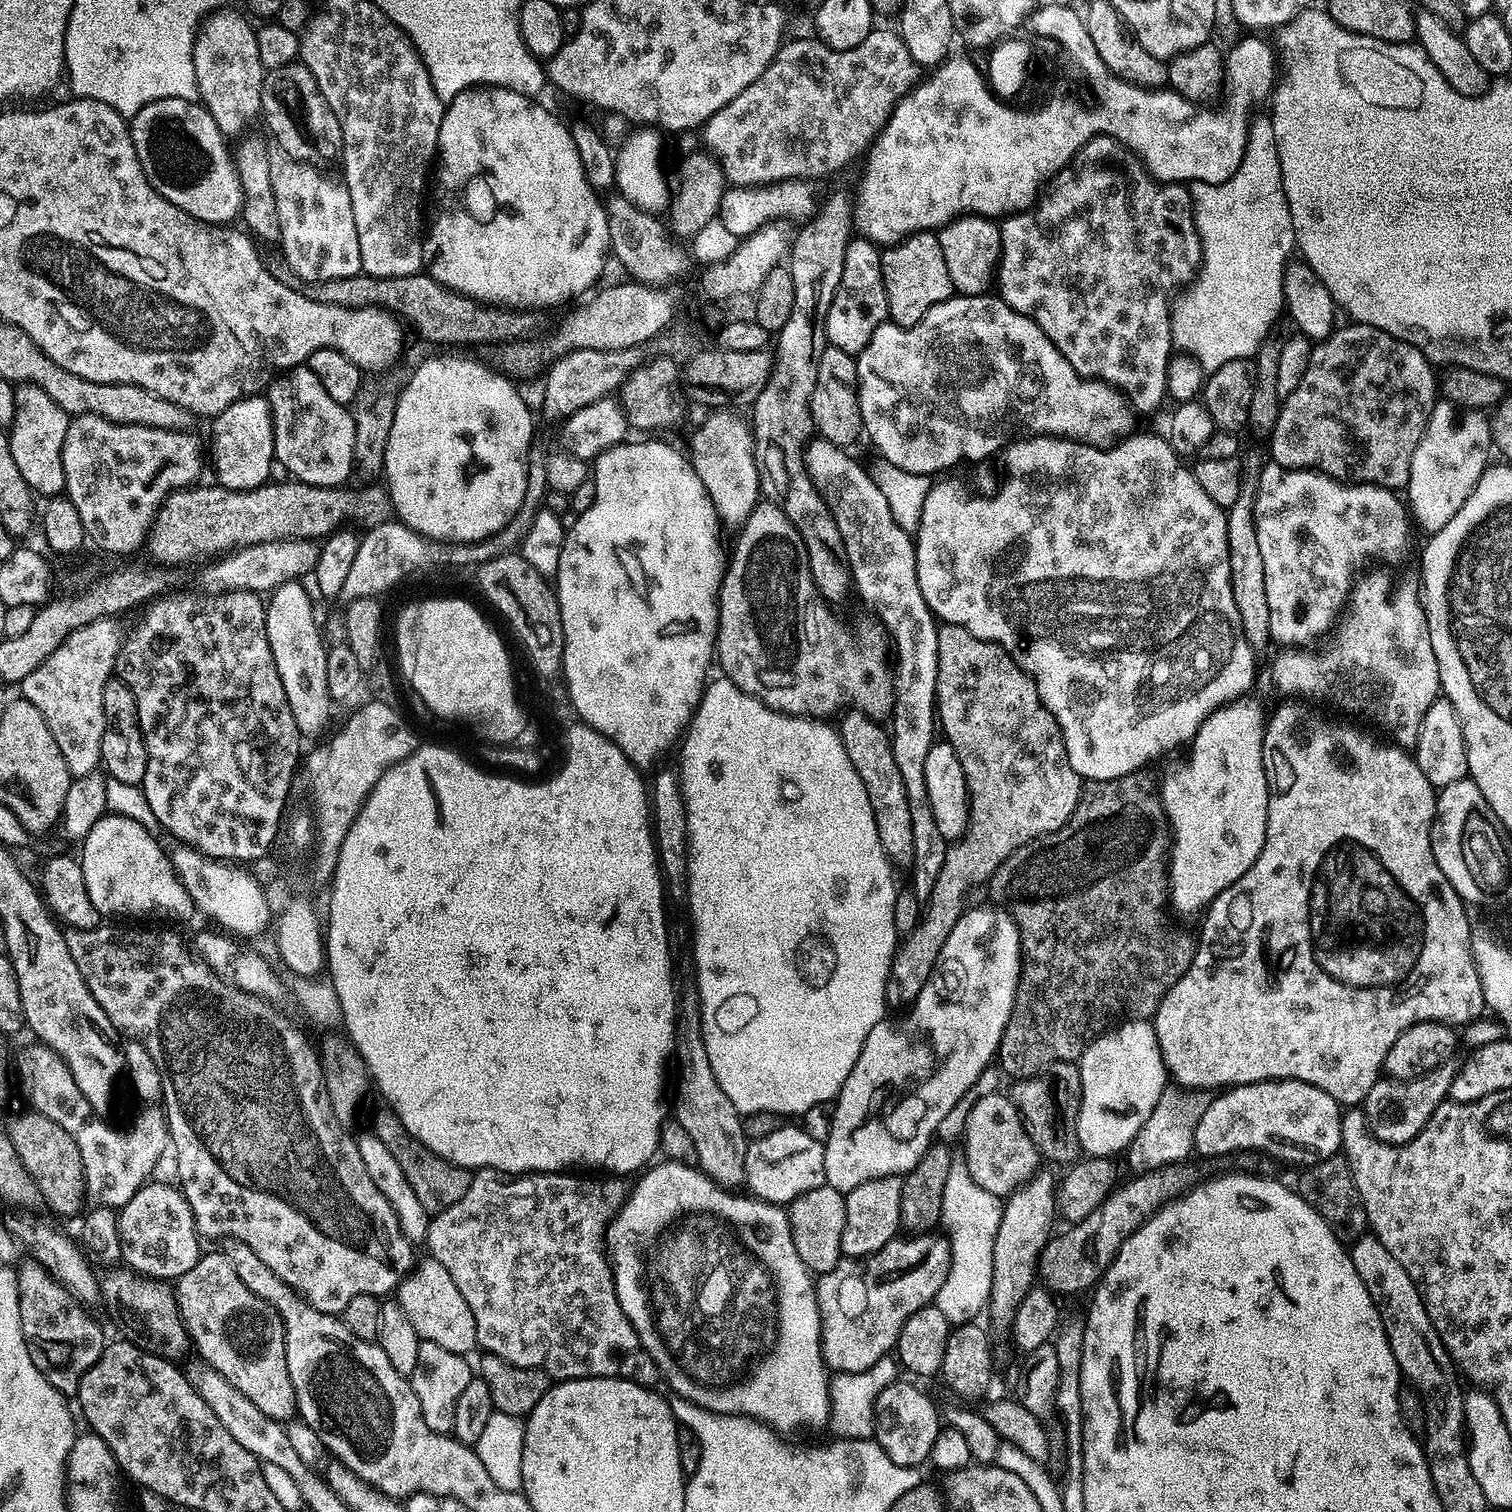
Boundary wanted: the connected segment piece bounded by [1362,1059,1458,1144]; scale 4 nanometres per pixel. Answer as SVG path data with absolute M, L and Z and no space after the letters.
M1450 1059L1413 1080L1376 1080L1374 1086L1370 1086L1370 1094L1366 1094L1362 1105L1362 1115L1368 1120L1369 1130L1387 1144L1405 1144L1413 1140L1422 1126L1430 1122L1430 1114L1434 1114L1434 1110L1438 1110L1438 1106L1449 1099L1448 1091L1456 1077L1457 1067L1457 1061Z

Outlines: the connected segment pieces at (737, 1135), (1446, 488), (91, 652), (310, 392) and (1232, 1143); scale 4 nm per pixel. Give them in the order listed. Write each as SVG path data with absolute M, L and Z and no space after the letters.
M688 978L678 988L676 1002L676 1051L674 1064L680 1067L680 1081L676 1084L676 1112L674 1119L682 1122L690 1139L698 1149L698 1167L711 1180L729 1190L736 1190L744 1184L746 1174L746 1150L750 1141L744 1137L742 1116L736 1111L734 1102L726 1098L714 1070L710 1070L710 1058L702 1034L700 1013L700 992L695 979Z
M1437 399L1418 450L1410 458L1406 504L1419 531L1421 528L1424 534L1431 534L1442 530L1462 510L1462 502L1470 498L1474 486L1478 486L1478 478L1489 468L1488 455L1493 452L1492 421L1481 409L1463 408L1450 400Z
M105 618L74 630L74 634L18 686L19 691L24 691L21 692L23 699L42 710L42 718L46 718L46 726L50 726L50 734L54 734L54 742L58 742L58 750L62 750L62 758L66 758L73 778L101 767L102 734L106 726L102 690L116 672L116 658L122 643L122 636L116 633L116 623L115 619Z
M306 366L287 369L283 374L271 381L266 389L266 397L272 408L273 418L273 450L275 457L286 466L289 477L301 484L313 484L323 488L335 488L343 485L344 480L354 469L354 418L345 405L334 402L330 394L326 394L322 382L318 382L318 374Z
M1297 1080L1237 1084L1213 1095L1194 1130L1193 1149L1204 1156L1265 1152L1288 1164L1307 1166L1337 1155L1346 1132L1340 1128L1341 1105L1326 1090Z

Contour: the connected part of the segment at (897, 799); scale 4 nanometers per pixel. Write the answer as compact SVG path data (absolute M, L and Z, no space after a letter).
M850 708L843 715L838 723L842 746L846 746L846 754L854 770L858 770L866 794L870 794L870 810L874 810L878 842L882 842L882 850L889 860L911 862L914 858L914 830L910 823L910 802L906 802L906 786L902 782L902 773L898 771L898 762L894 762L891 735L881 721L873 720L862 710Z

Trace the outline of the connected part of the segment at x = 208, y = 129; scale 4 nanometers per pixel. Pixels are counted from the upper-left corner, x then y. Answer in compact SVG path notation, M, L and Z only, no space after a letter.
M162 98L158 102L150 102L146 106L142 106L142 110L138 110L138 114L131 117L130 127L132 129L134 150L138 154L138 162L146 174L146 178L150 182L150 186L154 186L154 190L158 190L158 194L162 194L162 198L166 198L170 202L174 202L174 206L178 206L178 210L186 210L186 214L190 214L194 218L198 218L207 224L228 226L235 221L232 220L235 216L237 219L237 217L241 215L244 206L244 191L242 190L240 179L236 173L236 161L230 148L228 152L229 141L226 139L224 133L218 130L218 122L214 122L214 118L208 113L208 110L204 107L203 103L195 100L183 100L182 98Z

